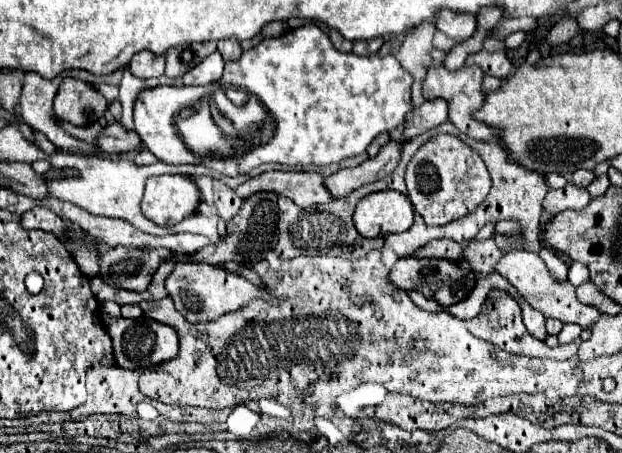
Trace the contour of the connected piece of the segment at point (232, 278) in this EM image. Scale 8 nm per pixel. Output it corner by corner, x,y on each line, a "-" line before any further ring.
179,262
177,268
173,270
173,274
167,278
165,282
171,300
175,302
177,310
191,322
191,324
199,324
199,322
209,322
209,320
217,320
223,314
235,312
243,306
247,306
251,300
265,300
271,304
279,304
281,300
273,298
267,294
265,288
245,280
239,274
227,272
223,268
213,268
209,264
191,264
191,262

